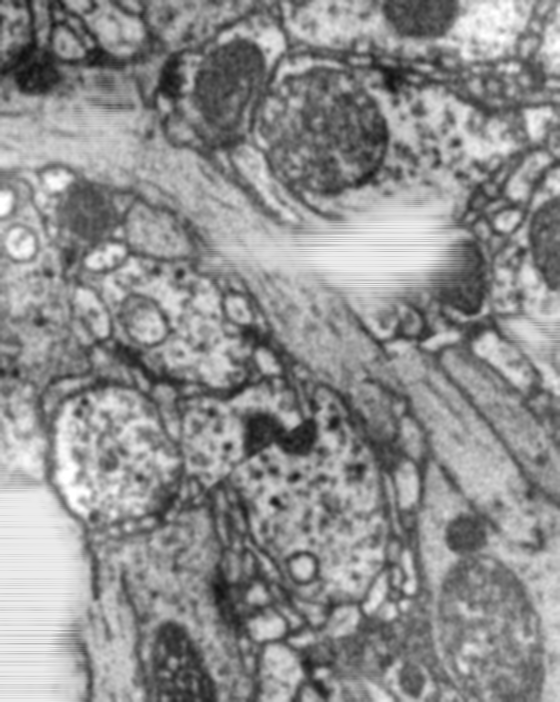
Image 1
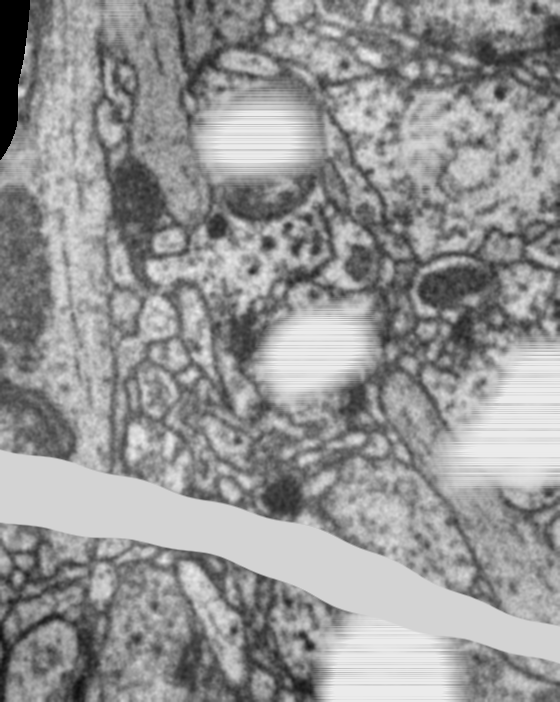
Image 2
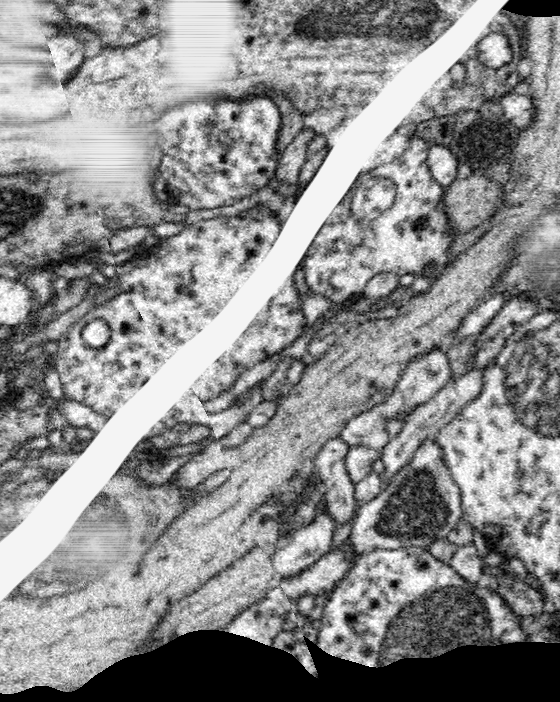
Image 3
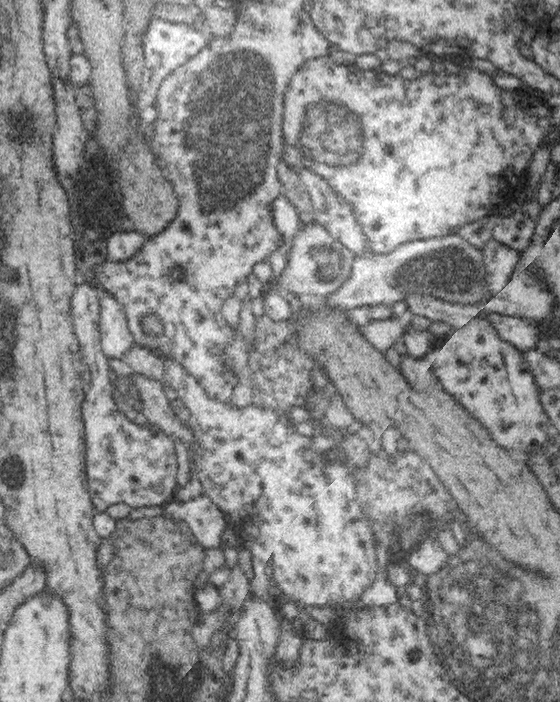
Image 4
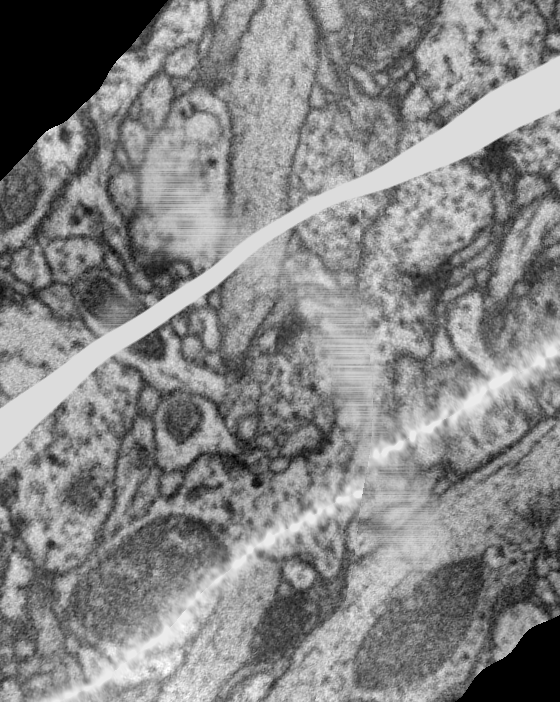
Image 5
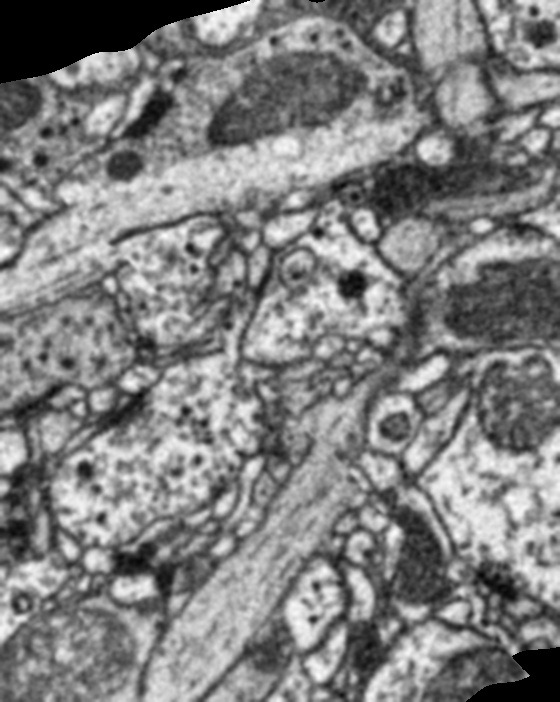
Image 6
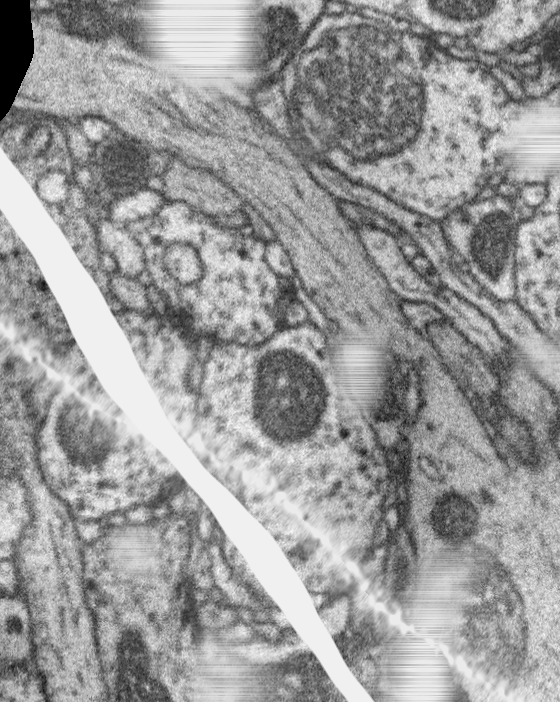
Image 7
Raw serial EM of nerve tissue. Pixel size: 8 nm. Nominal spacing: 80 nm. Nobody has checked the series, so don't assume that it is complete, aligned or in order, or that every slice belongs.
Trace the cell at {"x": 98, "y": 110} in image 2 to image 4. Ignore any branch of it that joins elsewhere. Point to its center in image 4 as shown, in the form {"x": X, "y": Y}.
{"x": 69, "y": 137}

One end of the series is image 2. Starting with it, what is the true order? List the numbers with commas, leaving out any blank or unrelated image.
2, 5, 4, 6, 3, 1, 7

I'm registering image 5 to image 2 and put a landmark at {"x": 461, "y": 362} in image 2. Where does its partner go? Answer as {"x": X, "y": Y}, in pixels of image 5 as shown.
{"x": 173, "y": 258}

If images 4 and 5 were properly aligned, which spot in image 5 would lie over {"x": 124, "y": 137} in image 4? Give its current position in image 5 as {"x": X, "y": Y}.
{"x": 221, "y": 647}

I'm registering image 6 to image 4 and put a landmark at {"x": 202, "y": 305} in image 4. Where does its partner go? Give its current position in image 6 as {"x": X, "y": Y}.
{"x": 327, "y": 314}

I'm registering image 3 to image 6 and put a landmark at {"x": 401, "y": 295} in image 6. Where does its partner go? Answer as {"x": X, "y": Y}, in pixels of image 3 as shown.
{"x": 463, "y": 246}

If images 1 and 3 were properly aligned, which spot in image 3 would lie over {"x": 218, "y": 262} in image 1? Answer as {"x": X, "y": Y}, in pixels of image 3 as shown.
{"x": 428, "y": 269}

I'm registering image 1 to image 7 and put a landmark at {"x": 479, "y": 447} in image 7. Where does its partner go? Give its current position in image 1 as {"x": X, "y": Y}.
{"x": 489, "y": 458}

